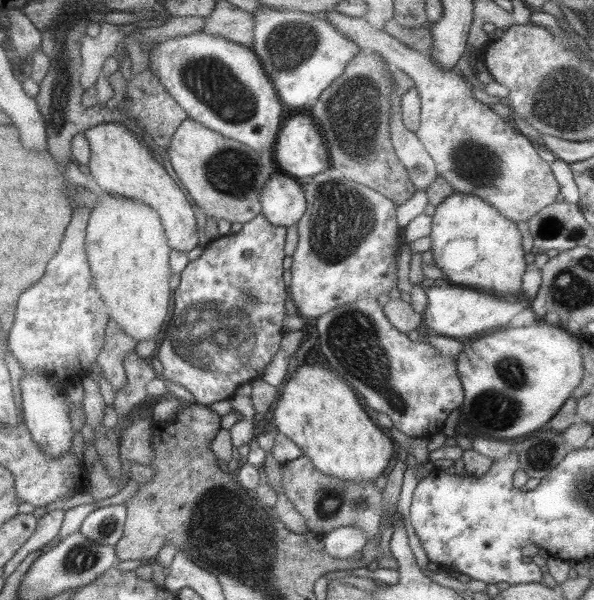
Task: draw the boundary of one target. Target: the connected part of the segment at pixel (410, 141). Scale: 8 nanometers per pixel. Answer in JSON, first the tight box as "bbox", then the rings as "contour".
{"bbox":[391,92,439,191],"contour":[[[393,92],[392,95],[392,110],[391,110],[391,142],[396,152],[398,159],[402,161],[402,164],[407,168],[411,181],[417,188],[417,191],[426,191],[429,184],[439,175],[435,162],[430,157],[430,154],[426,152],[422,142],[418,139],[414,131],[408,130],[403,123],[402,111],[401,111],[401,92]]]}

